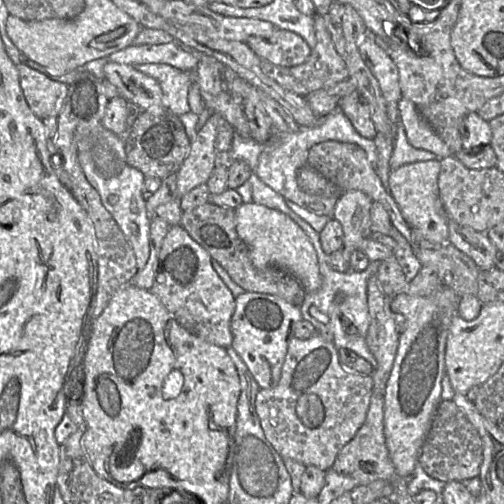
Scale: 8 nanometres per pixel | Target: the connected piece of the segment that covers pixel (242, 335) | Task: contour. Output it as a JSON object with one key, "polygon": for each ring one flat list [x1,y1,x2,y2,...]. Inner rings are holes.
{"polygon":[[245,292,235,297,231,318,232,348,246,364,261,389,277,386,294,325,303,320,300,309,286,300,271,295]]}

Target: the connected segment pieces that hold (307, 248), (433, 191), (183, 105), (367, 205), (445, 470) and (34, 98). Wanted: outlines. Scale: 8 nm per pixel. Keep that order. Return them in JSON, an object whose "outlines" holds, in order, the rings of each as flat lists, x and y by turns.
{"outlines":[[[254,202,242,203,235,209,235,225,238,236,248,247,254,267,281,268,295,277,307,293,321,287,317,253,305,232,288,215]],[[440,160,420,161,405,164,390,172,387,190,395,200,403,218,419,231,426,240,437,243,448,243,449,218,443,208,438,188]],[[147,63,134,67,154,78,162,91,162,106,177,116,190,111,188,93,192,82,190,71,183,71,169,64]],[[358,190,343,191,332,213,343,228,343,244,341,250,347,261,368,234,372,200]],[[441,400,418,456,418,464,430,477,444,482,479,476,483,443,473,425,452,400]],[[23,63,16,67,24,97,34,114,42,120,58,116,64,104,68,85]]]}

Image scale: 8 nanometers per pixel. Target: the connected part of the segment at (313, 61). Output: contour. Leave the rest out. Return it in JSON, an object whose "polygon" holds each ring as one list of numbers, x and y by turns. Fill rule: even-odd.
{"polygon":[[315,14,313,17,316,45,311,49,310,56,305,62,297,66,284,67,266,60,261,61,261,69,265,75,283,88,302,97,306,97,313,91,332,86,350,77,344,58,335,49,324,17,318,14]]}

